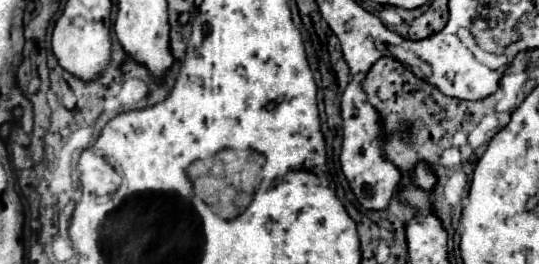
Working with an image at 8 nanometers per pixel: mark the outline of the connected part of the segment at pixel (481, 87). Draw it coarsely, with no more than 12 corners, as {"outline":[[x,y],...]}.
{"outline":[[441,30],[413,52],[443,94],[491,96],[505,70],[489,70],[457,36]]}

